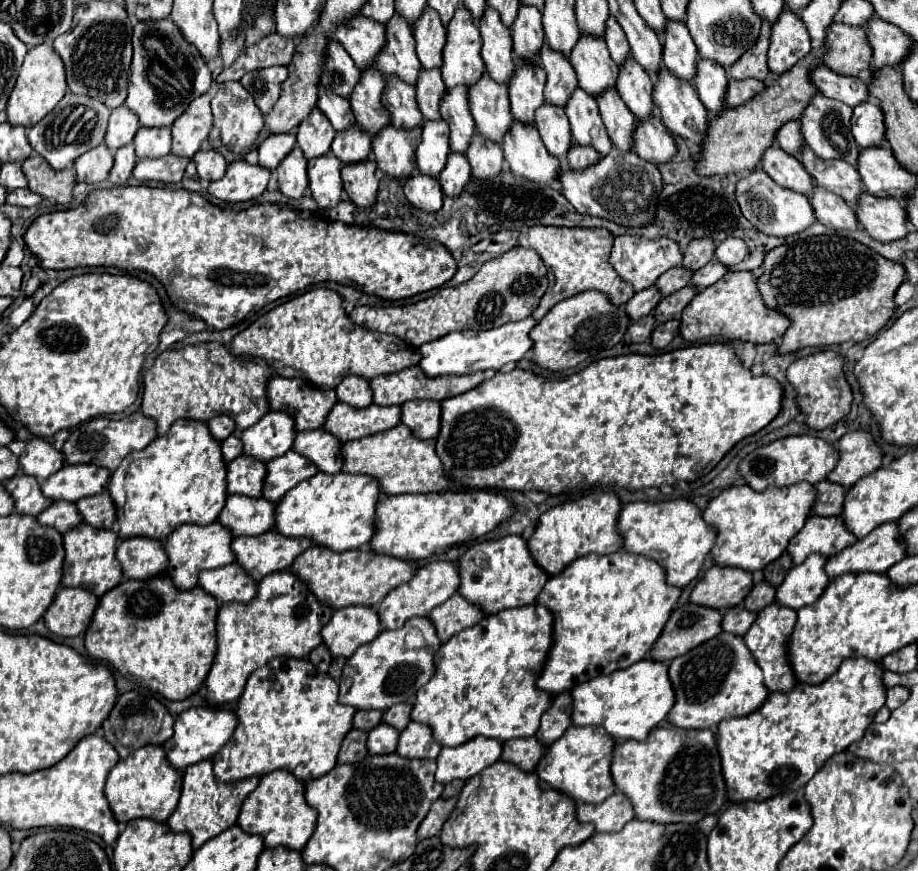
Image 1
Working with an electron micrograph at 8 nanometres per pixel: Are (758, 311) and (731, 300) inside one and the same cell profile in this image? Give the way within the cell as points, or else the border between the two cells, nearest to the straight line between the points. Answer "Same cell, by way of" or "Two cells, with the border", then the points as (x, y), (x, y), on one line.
Same cell, by way of (745, 309)

